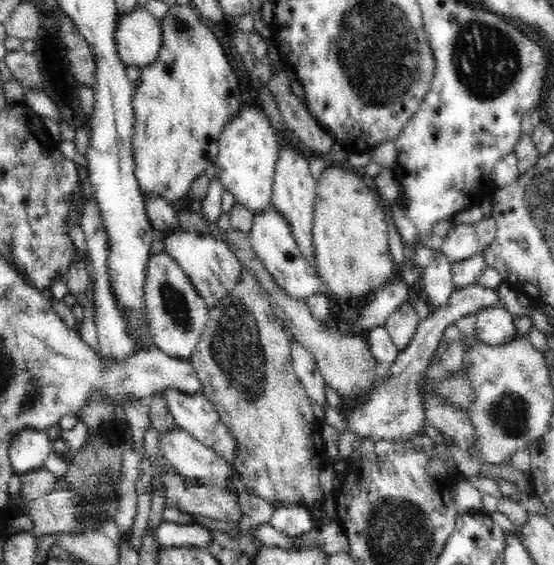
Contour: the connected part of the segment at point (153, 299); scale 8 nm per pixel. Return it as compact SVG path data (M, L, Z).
M165 253L151 254L147 263L145 298L155 347L171 357L189 361L210 320L209 305L173 257Z

